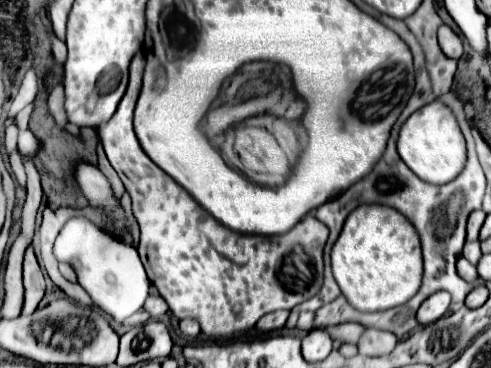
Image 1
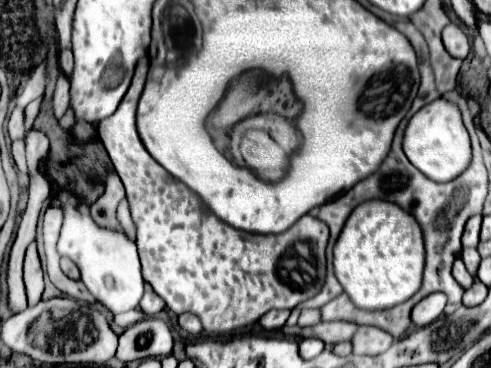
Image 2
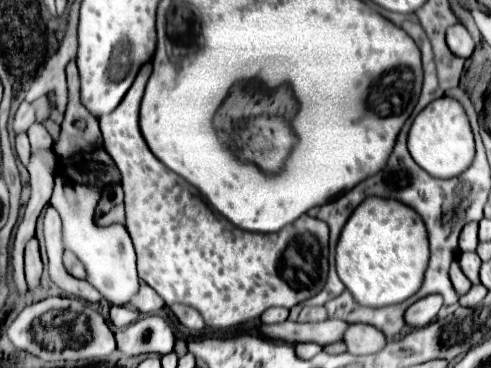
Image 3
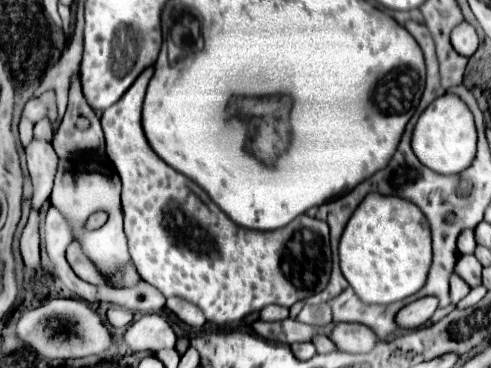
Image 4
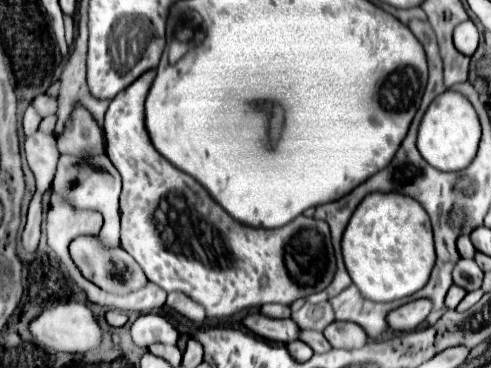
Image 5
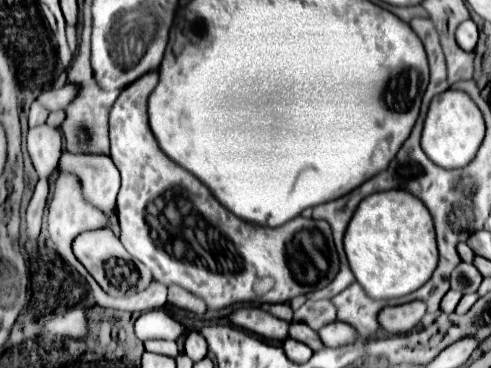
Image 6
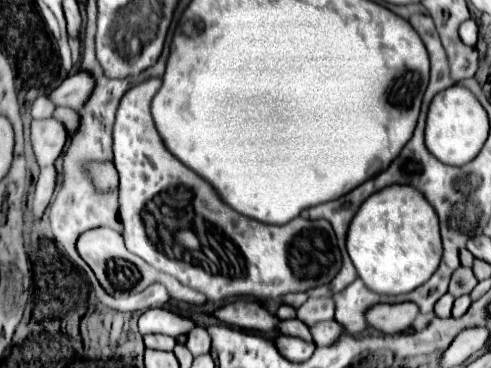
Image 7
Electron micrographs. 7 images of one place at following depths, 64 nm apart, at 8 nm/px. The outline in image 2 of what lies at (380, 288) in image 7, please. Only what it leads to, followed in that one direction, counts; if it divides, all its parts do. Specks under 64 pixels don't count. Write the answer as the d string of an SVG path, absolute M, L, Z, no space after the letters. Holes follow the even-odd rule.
M372 200L354 208L334 244L334 274L362 310L386 310L412 298L422 284L424 242L416 220L396 204Z

